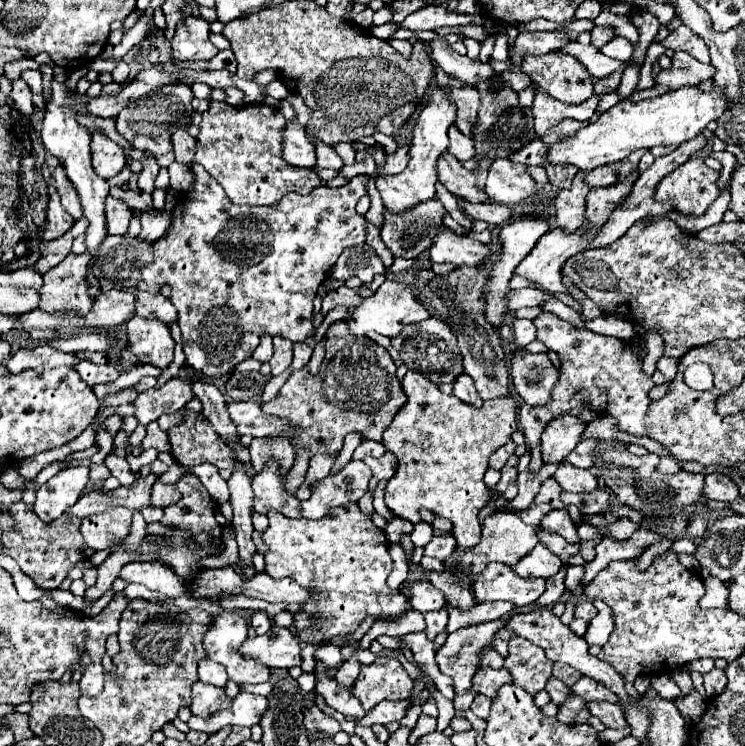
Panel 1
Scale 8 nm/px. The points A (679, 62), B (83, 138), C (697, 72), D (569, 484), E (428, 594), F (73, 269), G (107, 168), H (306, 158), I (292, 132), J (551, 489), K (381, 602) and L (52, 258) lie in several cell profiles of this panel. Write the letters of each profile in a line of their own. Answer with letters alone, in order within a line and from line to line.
A C
B
D
E
F
G
H I
J
K
L

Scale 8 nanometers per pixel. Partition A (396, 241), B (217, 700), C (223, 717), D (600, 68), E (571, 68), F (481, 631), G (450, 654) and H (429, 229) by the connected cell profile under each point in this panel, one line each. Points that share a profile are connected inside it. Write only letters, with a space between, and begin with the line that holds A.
A H
B
C
D
E
F G

